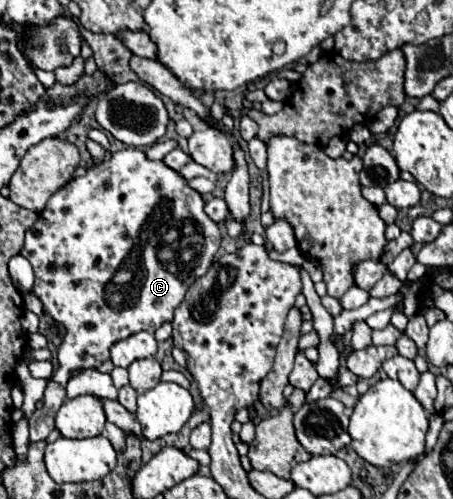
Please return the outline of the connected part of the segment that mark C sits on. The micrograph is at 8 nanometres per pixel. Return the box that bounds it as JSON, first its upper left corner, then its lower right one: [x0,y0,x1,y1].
[19,148,221,386]

